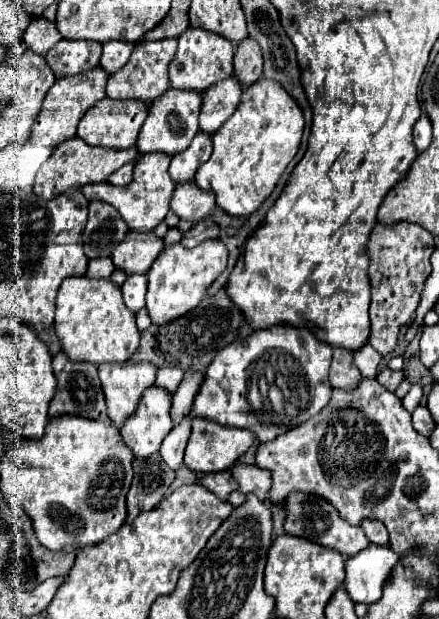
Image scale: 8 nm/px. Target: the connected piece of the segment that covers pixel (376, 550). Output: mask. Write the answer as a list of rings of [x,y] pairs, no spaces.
[[[370,543],[368,549],[346,561],[344,589],[354,603],[374,603],[382,597],[382,587],[390,569],[398,563],[398,555],[388,547]]]

